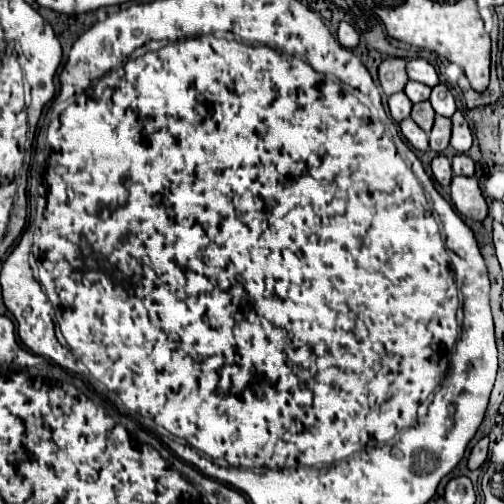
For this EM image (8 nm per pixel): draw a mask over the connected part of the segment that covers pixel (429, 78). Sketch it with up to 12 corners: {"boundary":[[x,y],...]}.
{"boundary":[[426,59],[408,61],[406,71],[412,81],[436,87],[436,69]]}

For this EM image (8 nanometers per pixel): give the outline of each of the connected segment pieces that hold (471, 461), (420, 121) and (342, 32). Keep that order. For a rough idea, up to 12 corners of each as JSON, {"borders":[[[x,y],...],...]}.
{"borders":[[[488,437],[472,447],[468,469],[478,469],[486,461]],[[428,101],[412,107],[412,119],[430,133],[434,109]],[[340,23],[336,37],[346,49],[360,43],[350,23]]]}

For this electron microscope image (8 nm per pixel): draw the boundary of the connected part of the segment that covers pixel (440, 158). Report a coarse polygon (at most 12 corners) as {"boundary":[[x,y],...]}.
{"boundary":[[432,159],[432,175],[448,191],[454,177],[450,159]]}

